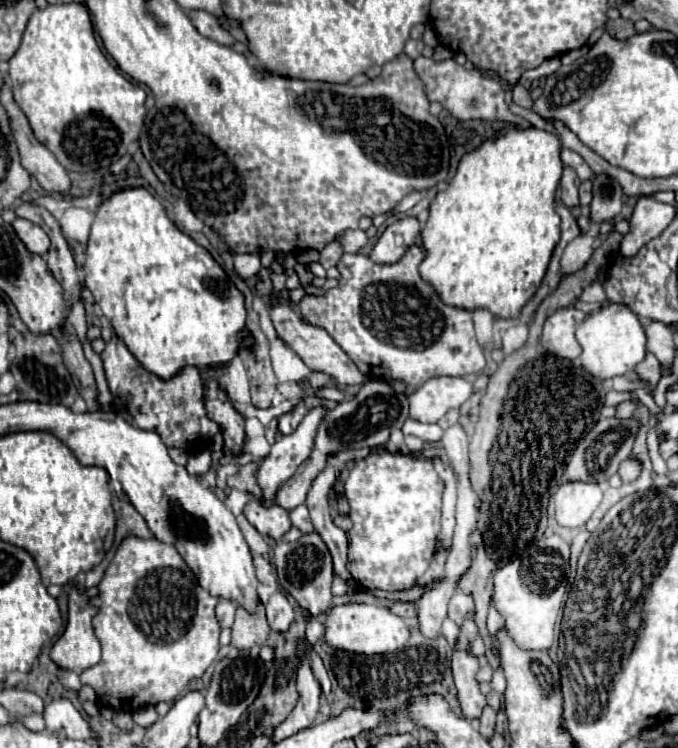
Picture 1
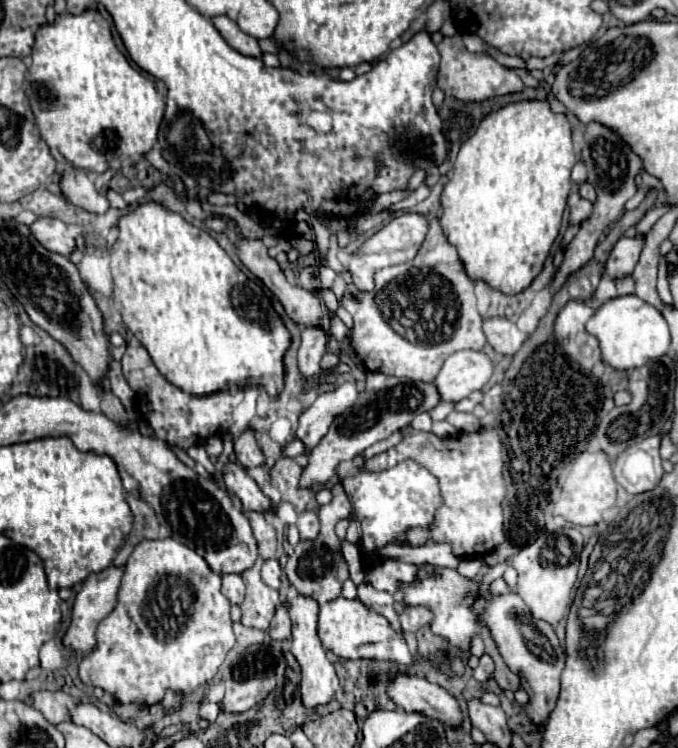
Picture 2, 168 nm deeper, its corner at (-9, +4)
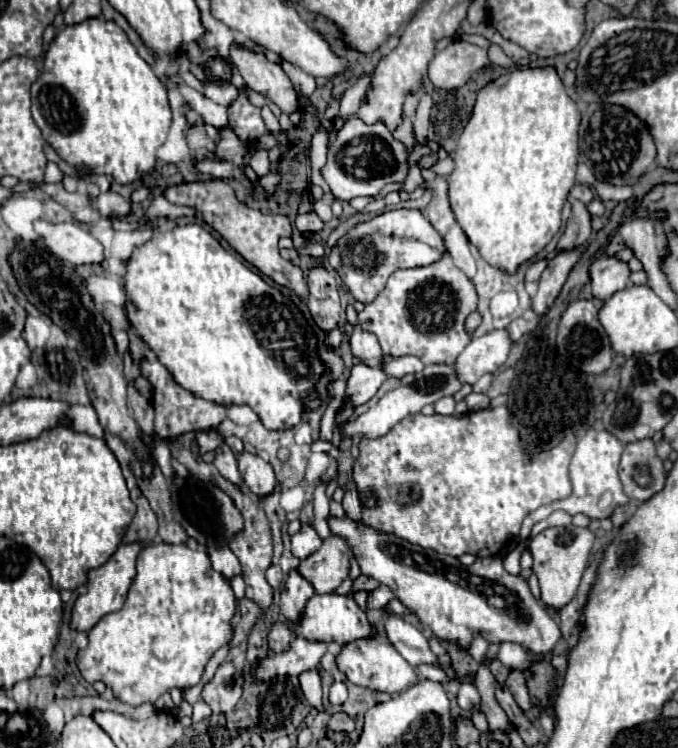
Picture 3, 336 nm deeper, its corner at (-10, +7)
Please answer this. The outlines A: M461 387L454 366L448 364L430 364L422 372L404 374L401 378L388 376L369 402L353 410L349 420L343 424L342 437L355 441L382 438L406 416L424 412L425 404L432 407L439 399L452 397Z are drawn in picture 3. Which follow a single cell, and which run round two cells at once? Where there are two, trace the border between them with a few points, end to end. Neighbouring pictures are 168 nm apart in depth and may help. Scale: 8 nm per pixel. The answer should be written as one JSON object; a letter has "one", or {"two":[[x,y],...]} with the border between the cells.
{"A":"one"}

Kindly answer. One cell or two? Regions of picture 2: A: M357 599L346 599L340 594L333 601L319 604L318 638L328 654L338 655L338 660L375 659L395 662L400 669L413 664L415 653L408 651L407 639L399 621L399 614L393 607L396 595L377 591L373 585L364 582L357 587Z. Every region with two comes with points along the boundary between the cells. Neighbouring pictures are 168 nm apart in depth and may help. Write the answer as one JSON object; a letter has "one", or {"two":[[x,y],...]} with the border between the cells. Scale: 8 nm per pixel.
{"A":{"two":[[357,598],[370,609],[378,612],[394,629],[403,634]]}}

